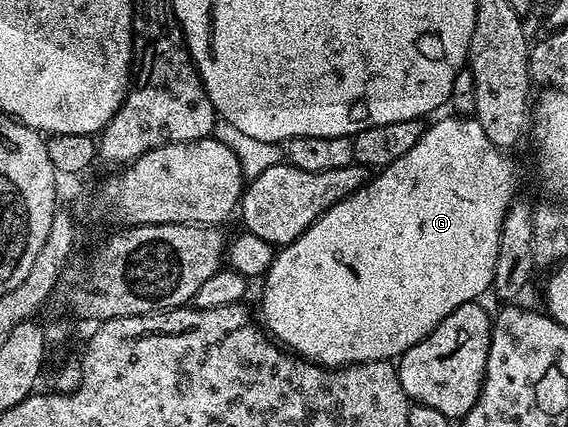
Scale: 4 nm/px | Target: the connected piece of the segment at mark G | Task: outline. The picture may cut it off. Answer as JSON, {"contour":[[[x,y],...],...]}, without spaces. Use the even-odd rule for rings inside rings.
{"contour":[[[443,118],[432,126],[430,123],[424,129],[421,140],[417,140],[417,144],[413,144],[413,148],[409,148],[409,152],[405,152],[401,160],[393,160],[393,164],[382,167],[376,173],[379,174],[376,178],[375,175],[368,177],[367,183],[361,189],[353,192],[345,200],[333,204],[333,208],[326,210],[296,242],[289,243],[276,253],[261,282],[263,285],[261,322],[284,347],[290,348],[300,358],[306,358],[316,366],[328,368],[352,366],[358,362],[385,362],[398,359],[406,350],[413,348],[413,344],[429,336],[429,332],[433,332],[433,328],[437,328],[437,324],[441,324],[441,320],[445,320],[449,312],[461,308],[461,304],[466,302],[482,299],[482,294],[491,290],[493,272],[497,264],[497,242],[501,240],[501,224],[505,220],[505,212],[517,198],[515,166],[507,159],[510,157],[504,151],[498,150],[481,129],[476,129],[472,138],[455,138],[456,119],[451,118]]]}

